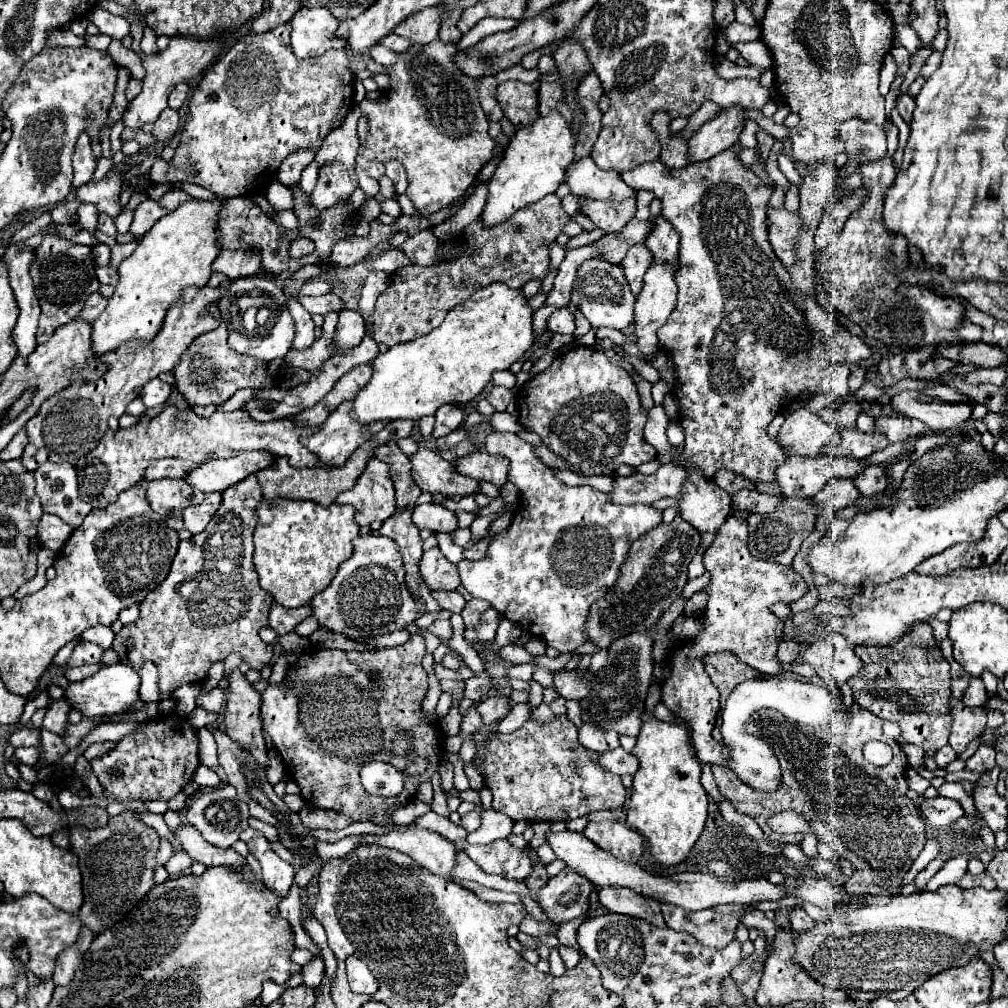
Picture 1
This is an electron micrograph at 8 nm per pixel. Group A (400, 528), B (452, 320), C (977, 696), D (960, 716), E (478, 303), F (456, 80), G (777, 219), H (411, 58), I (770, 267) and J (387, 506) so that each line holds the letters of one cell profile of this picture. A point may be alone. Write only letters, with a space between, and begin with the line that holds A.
A
B E
C
D
F H
G
I
J

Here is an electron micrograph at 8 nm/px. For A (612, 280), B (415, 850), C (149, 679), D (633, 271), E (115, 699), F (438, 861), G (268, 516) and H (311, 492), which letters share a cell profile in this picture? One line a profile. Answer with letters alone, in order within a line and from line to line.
A
B F
C
D
E
G
H

